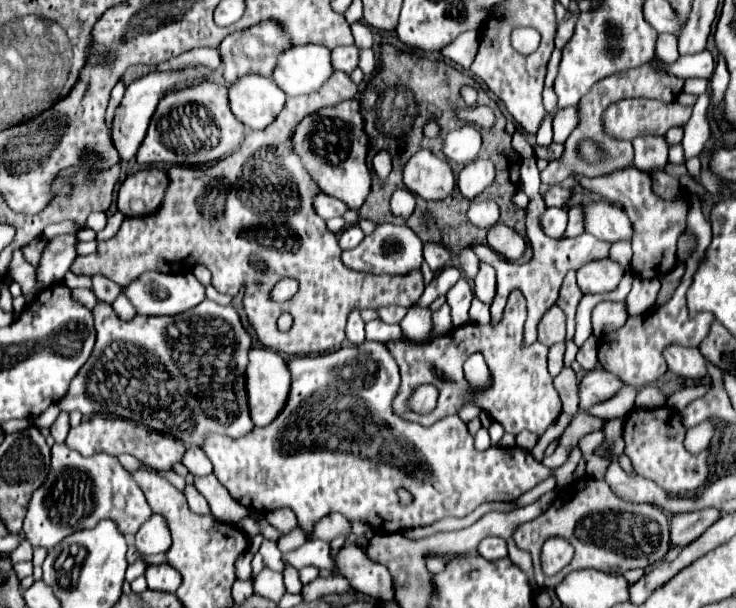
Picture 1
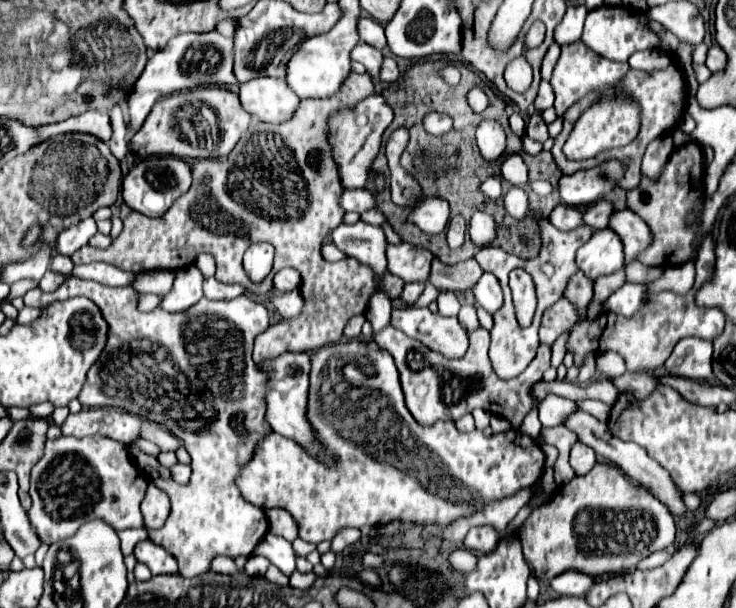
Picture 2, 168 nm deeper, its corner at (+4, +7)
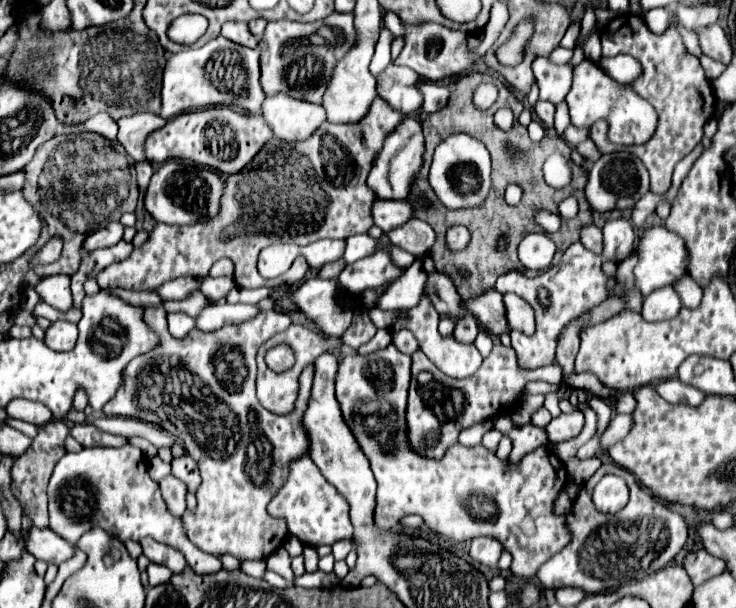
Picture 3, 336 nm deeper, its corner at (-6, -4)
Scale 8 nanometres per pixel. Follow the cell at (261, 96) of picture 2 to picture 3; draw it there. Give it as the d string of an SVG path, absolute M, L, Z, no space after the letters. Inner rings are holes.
M284 92L266 96L262 104L262 118L282 140L304 140L318 128L320 122L326 120L320 104L290 98L284 96Z

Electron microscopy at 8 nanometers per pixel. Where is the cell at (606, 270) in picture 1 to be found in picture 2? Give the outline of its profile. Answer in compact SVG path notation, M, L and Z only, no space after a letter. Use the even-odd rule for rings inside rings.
M610 227L594 229L592 237L578 249L576 263L578 269L582 269L592 279L614 273L624 263L620 237Z

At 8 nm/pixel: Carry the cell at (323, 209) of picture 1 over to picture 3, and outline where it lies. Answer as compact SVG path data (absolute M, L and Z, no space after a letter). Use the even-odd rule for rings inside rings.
M374 200L372 204L372 220L384 232L408 222L412 212L414 208L406 200Z

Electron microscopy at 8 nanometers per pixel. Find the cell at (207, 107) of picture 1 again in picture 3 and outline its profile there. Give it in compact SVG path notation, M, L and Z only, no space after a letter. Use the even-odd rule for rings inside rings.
M216 106L174 116L170 122L166 122L164 128L148 136L144 152L150 164L162 164L166 160L184 158L210 166L222 174L236 174L252 160L252 156L264 146L270 136L272 128L268 128L262 116L238 114L226 106Z

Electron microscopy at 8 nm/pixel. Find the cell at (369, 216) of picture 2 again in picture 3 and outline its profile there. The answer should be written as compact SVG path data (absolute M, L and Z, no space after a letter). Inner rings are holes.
M408 220L406 224L386 232L386 236L390 238L392 244L408 250L414 256L428 254L428 250L434 244L434 238L436 238L434 230L422 220Z

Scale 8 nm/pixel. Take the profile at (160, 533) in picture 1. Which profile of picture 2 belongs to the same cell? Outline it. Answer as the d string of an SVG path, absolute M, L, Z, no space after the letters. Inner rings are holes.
M154 483L148 485L148 493L142 501L142 513L146 519L148 529L158 529L164 525L168 513L170 513L170 499L162 489L158 489Z

